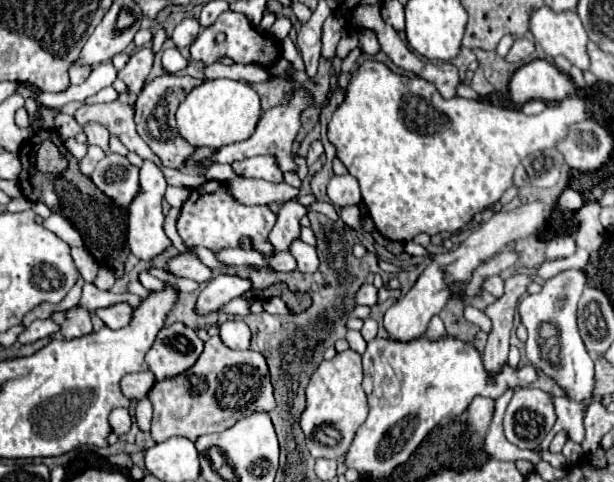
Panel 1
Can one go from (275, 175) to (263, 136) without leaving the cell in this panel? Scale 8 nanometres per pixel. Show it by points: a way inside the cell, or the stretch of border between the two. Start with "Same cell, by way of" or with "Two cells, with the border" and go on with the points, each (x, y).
Two cells, with the border (232, 164), (249, 159), (250, 157), (269, 155), (275, 159), (276, 165), (278, 165), (283, 173)

